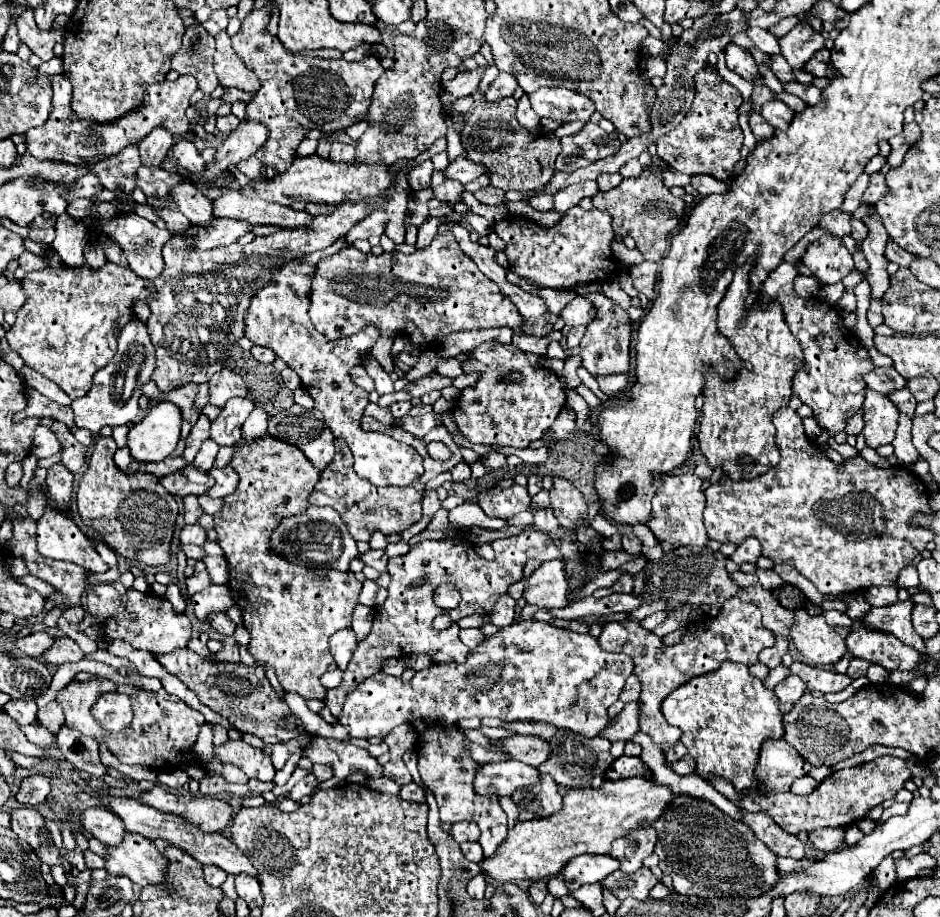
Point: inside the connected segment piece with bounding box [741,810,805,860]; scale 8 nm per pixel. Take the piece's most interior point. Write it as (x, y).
(763, 827)

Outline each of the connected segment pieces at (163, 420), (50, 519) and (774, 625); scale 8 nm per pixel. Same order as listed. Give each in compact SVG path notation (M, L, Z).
M161 402L129 428L127 446L131 456L139 462L161 462L165 460L179 442L181 430L181 410L171 402Z
M47 502L45 516L37 524L37 550L45 558L67 560L83 566L89 572L107 572L107 564L97 554L93 542L65 518L53 502Z
M755 584L751 588L741 588L739 598L743 602L753 602L755 606L759 606L759 610L763 614L763 626L767 630L771 630L777 636L789 638L789 632L797 622L795 614L789 612L787 608L783 608L769 590L763 590L761 584Z

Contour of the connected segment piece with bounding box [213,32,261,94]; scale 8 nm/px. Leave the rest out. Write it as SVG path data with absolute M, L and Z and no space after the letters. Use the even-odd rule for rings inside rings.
M219 32L215 40L217 40L217 50L213 62L215 62L215 74L219 78L219 84L255 94L261 88L261 82L253 74L253 70L241 64L241 58L237 58L227 32Z

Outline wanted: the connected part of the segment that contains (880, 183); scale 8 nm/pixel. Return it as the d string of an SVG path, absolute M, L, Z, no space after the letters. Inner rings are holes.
M875 172L869 176L869 186L863 194L863 202L865 204L875 204L879 198L883 198L887 194L887 182L885 176L881 172Z

